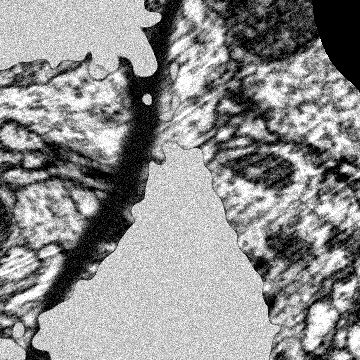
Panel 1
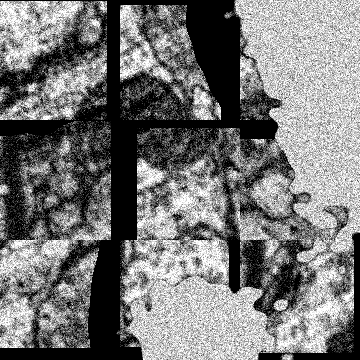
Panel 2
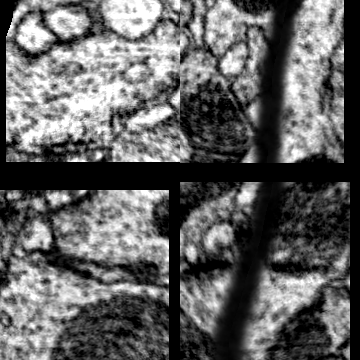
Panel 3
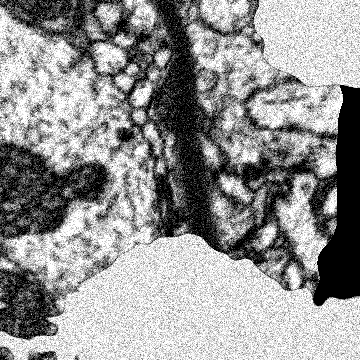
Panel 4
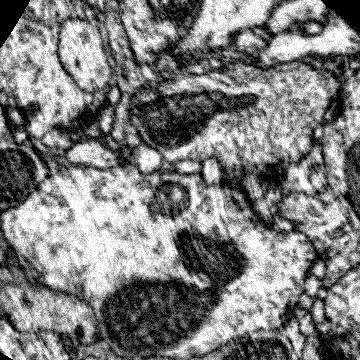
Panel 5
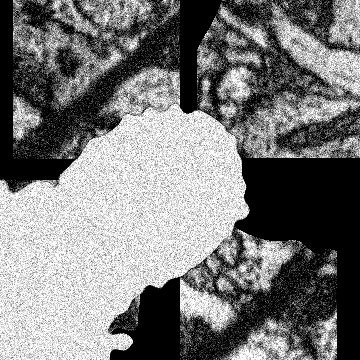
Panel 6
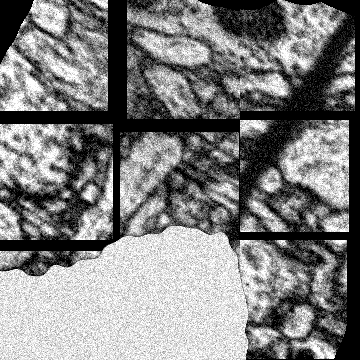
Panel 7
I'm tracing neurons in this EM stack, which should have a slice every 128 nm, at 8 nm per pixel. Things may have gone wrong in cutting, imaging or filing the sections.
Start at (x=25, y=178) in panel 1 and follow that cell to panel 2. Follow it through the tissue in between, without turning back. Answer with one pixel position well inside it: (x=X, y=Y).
(x=39, y=233)

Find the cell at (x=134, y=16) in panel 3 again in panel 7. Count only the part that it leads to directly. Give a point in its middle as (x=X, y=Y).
(x=45, y=6)

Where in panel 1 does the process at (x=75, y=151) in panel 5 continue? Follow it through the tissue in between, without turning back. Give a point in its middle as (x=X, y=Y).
(x=15, y=136)

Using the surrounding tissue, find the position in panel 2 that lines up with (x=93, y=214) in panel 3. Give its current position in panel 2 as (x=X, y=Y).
(x=29, y=111)

